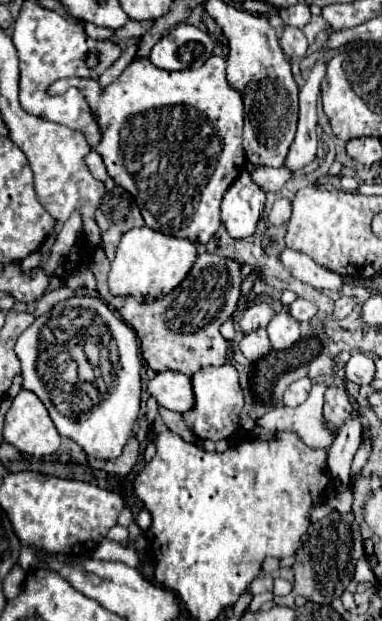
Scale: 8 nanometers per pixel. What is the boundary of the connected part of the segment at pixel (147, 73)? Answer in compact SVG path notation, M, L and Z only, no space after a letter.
M210 56L196 70L188 68L184 72L164 72L148 58L142 58L130 62L120 78L104 90L98 80L66 78L50 85L48 94L64 93L71 86L82 90L90 108L98 114L102 140L96 146L96 152L104 156L106 170L114 182L134 196L146 226L162 234L206 244L220 226L220 200L246 164L242 148L244 104L240 92L236 92L226 80L226 60L222 56Z

